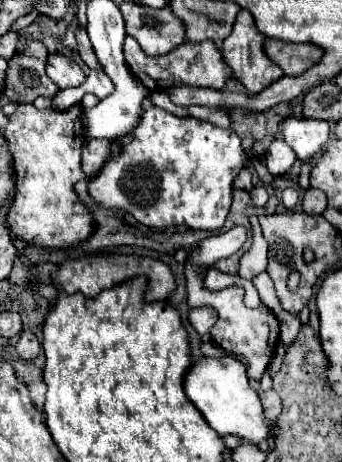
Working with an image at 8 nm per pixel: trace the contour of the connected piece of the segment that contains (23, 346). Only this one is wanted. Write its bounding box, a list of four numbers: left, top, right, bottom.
[16,333,40,361]

